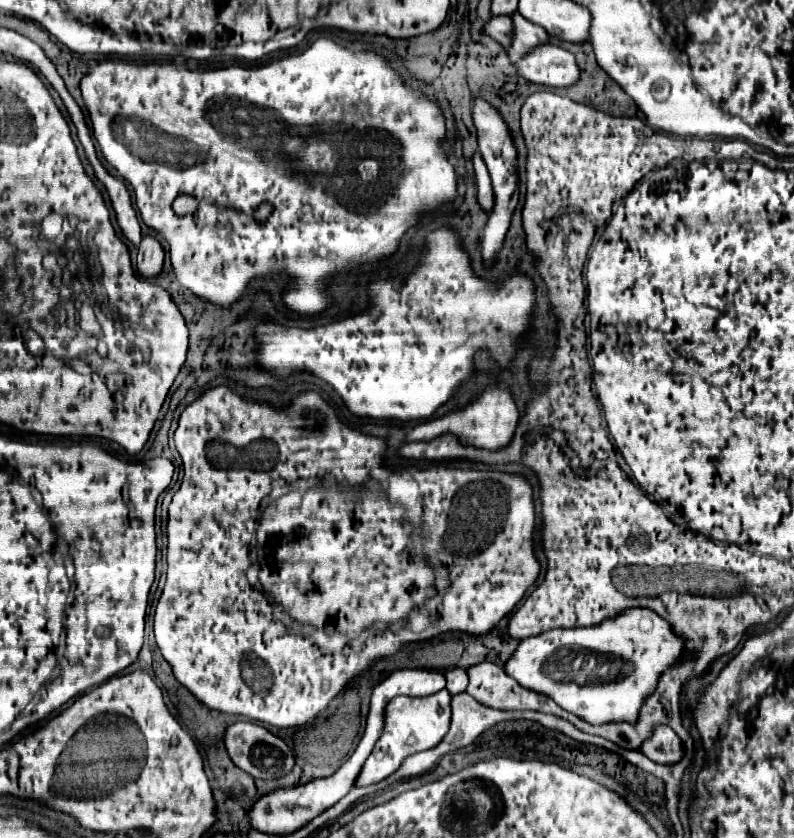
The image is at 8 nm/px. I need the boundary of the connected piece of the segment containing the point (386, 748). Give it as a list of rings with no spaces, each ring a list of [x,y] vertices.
[[[446,689],[438,691],[436,695],[424,697],[424,699],[396,697],[388,705],[388,711],[386,711],[388,727],[384,725],[382,737],[378,739],[372,755],[368,757],[356,785],[366,787],[366,785],[372,785],[372,783],[378,783],[378,781],[386,779],[388,775],[392,775],[402,765],[402,761],[406,757],[410,757],[414,753],[420,753],[420,751],[434,749],[446,737],[446,733],[450,729],[450,701],[452,701],[452,695]]]

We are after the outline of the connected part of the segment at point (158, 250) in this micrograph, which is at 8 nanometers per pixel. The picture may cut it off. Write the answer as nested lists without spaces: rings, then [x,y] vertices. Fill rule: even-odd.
[[[144,237],[140,247],[138,247],[138,259],[136,259],[136,269],[142,277],[154,277],[162,271],[164,263],[164,249],[154,237]]]

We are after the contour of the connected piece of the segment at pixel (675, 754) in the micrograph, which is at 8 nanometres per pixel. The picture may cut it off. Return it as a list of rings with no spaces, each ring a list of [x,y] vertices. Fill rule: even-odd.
[[[660,727],[660,731],[656,731],[656,735],[648,739],[648,743],[644,743],[642,753],[654,763],[676,765],[684,757],[684,745],[670,727]]]

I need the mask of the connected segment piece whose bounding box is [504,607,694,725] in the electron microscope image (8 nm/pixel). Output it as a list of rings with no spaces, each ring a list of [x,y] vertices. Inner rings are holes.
[[[632,607],[592,627],[552,629],[548,633],[526,637],[504,669],[522,687],[550,697],[562,709],[574,713],[582,721],[590,725],[606,725],[606,723],[622,723],[622,721],[636,723],[640,707],[656,691],[660,675],[666,669],[678,667],[686,659],[694,659],[694,655],[686,657],[684,637],[676,635],[666,619],[662,619],[652,609]]]

